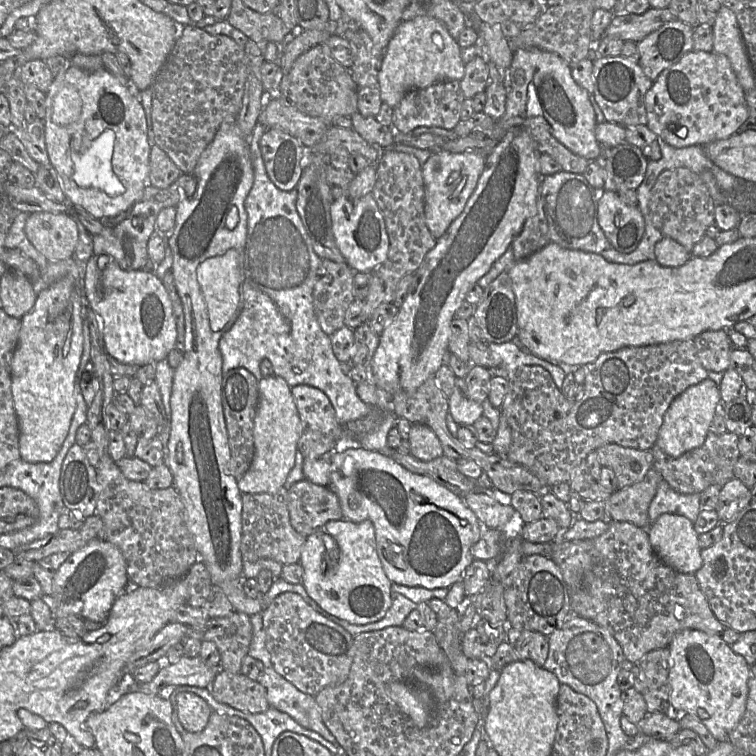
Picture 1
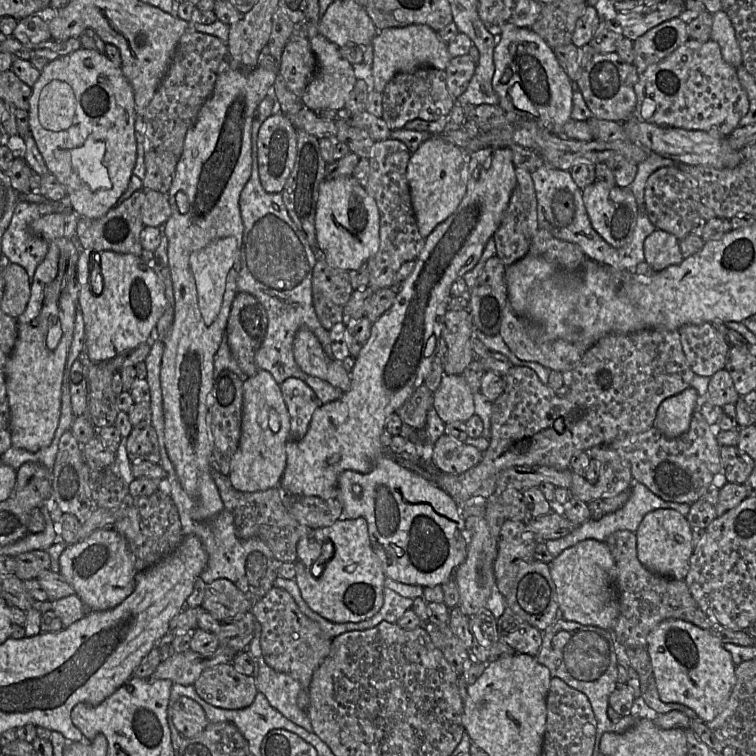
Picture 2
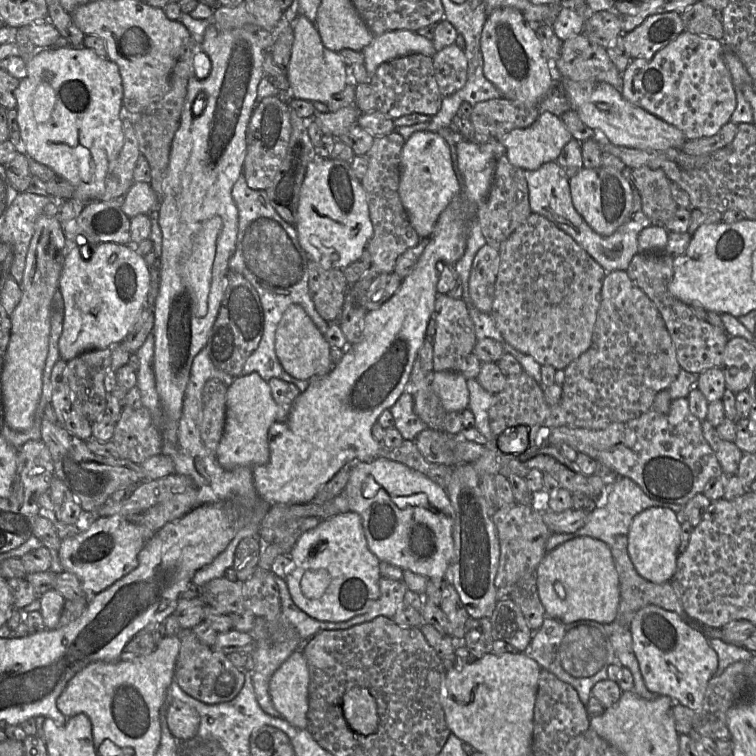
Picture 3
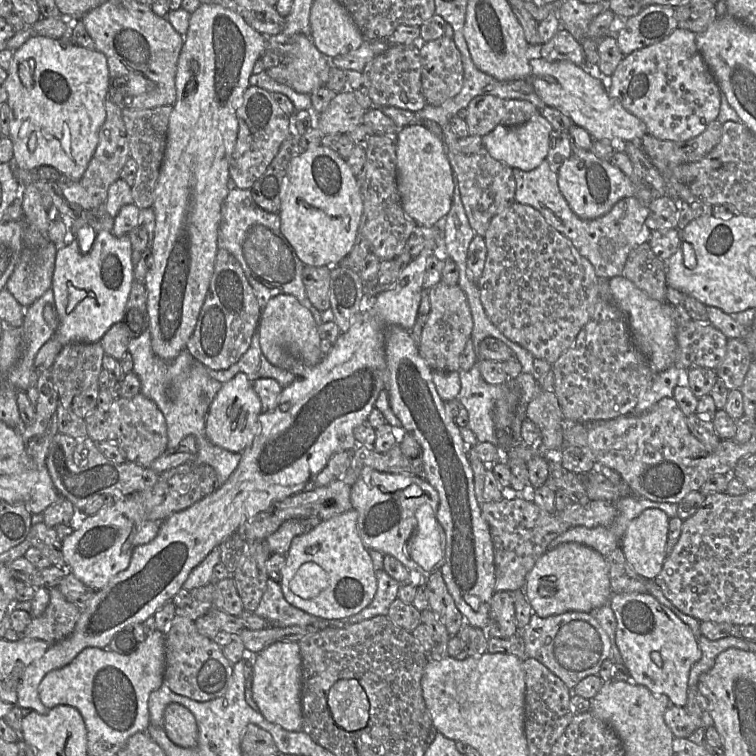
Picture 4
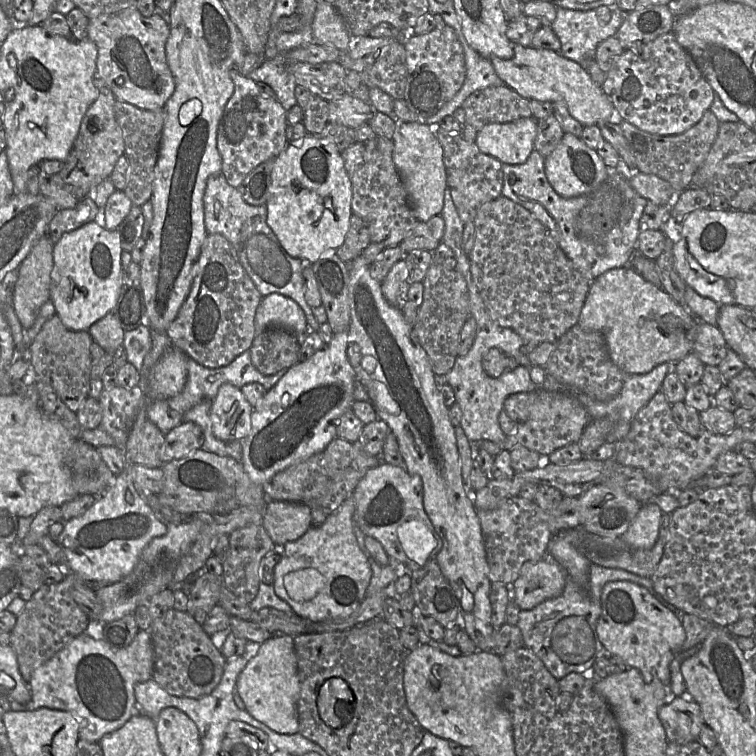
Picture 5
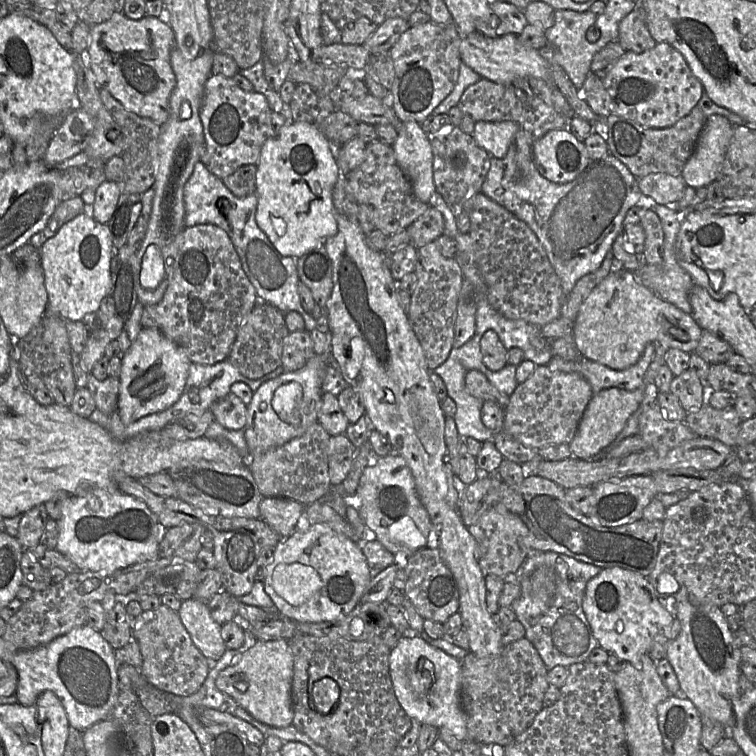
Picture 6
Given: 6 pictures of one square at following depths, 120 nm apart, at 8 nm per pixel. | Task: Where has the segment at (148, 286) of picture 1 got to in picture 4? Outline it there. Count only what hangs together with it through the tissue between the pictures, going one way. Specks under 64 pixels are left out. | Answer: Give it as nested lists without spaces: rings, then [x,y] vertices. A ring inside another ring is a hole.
[[[108,231],[97,233],[87,253],[80,251],[75,238],[58,248],[51,289],[59,326],[35,356],[34,367],[38,375],[51,368],[56,356],[67,344],[100,342],[111,326],[122,321],[135,281],[132,252],[127,236],[116,236]]]

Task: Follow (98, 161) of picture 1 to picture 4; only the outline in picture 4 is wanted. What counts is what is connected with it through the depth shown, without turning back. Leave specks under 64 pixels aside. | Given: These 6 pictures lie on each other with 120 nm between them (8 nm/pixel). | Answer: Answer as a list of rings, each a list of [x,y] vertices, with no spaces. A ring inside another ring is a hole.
[[[34,35],[13,52],[4,85],[8,93],[6,103],[11,110],[12,164],[25,170],[47,165],[72,180],[80,180],[94,155],[99,131],[106,119],[105,103],[110,85],[106,56],[60,39]]]

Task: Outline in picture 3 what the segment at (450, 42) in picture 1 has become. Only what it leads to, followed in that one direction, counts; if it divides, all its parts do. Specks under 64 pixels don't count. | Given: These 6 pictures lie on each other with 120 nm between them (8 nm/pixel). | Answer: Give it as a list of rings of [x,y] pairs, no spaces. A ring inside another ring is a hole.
[[[393,30],[374,36],[364,48],[364,63],[369,81],[377,67],[388,60],[410,53],[432,57],[436,49],[432,41],[411,30]]]

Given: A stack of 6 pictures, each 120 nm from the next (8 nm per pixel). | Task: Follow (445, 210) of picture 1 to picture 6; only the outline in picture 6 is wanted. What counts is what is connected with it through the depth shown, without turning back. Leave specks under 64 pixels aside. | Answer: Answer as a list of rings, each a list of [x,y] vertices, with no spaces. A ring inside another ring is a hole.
[[[401,122],[393,151],[396,161],[412,184],[416,197],[424,202],[439,195],[433,179],[433,152],[430,138],[417,122]]]

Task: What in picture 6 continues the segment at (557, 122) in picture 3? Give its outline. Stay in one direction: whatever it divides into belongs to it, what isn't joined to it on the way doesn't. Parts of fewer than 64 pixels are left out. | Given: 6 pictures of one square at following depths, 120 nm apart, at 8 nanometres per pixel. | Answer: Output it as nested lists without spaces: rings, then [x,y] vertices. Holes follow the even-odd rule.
[[[515,121],[475,122],[472,137],[480,148],[492,157],[504,158],[514,144],[519,125]]]

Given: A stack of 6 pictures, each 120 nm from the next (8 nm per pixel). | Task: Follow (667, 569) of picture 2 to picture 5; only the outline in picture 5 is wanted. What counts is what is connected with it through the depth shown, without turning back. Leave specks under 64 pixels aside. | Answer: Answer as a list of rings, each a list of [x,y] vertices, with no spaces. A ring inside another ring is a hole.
[[[645,504],[630,523],[624,541],[633,549],[650,549],[659,536],[663,512],[656,504]]]

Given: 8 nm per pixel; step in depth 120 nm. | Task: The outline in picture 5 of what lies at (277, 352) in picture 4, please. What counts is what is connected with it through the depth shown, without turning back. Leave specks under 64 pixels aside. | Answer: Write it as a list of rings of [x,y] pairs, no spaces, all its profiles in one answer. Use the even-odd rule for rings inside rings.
[[[279,293],[263,297],[256,309],[256,335],[271,327],[290,331],[298,339],[310,331],[302,308],[293,299]]]

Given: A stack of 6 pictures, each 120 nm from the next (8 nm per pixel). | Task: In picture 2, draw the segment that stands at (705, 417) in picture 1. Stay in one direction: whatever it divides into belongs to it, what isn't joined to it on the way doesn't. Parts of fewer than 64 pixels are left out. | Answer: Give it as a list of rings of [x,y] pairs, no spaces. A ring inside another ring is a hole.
[[[690,387],[659,405],[654,427],[667,438],[677,438],[689,429],[695,410],[698,410],[698,393]]]

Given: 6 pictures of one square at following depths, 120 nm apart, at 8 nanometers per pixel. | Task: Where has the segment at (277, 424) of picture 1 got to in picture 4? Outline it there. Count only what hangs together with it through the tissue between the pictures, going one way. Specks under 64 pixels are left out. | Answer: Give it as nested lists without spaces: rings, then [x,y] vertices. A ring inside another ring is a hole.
[[[238,373],[222,385],[210,404],[205,417],[206,435],[214,445],[230,452],[242,453],[253,443],[261,413],[261,401],[253,388],[253,382],[244,373]]]

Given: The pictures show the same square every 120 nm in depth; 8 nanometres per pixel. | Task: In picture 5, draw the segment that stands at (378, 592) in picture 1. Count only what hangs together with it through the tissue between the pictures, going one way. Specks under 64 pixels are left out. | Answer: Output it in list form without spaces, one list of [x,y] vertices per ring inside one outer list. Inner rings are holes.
[[[350,496],[320,526],[312,525],[299,539],[284,545],[284,554],[275,566],[273,588],[276,595],[284,600],[300,617],[312,623],[345,618],[355,612],[366,597],[372,578],[369,561],[359,548],[354,533],[354,497]]]

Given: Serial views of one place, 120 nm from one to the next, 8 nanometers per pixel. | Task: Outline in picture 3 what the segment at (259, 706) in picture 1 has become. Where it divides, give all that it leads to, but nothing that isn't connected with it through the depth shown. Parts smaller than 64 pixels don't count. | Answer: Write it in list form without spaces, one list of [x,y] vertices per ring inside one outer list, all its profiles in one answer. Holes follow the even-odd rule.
[[[182,629],[177,637],[180,649],[175,663],[174,681],[193,698],[206,704],[219,704],[233,700],[241,691],[245,675],[236,668],[227,655],[200,642],[192,629]]]

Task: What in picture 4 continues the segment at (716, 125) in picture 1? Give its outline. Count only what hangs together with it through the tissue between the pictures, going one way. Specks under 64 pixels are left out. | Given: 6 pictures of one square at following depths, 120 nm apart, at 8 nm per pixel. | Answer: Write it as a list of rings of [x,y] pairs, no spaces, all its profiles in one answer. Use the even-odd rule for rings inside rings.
[[[678,27],[660,42],[624,56],[611,75],[610,97],[639,118],[646,125],[647,133],[658,139],[690,140],[718,118],[722,93],[697,47],[696,38],[696,33]]]

